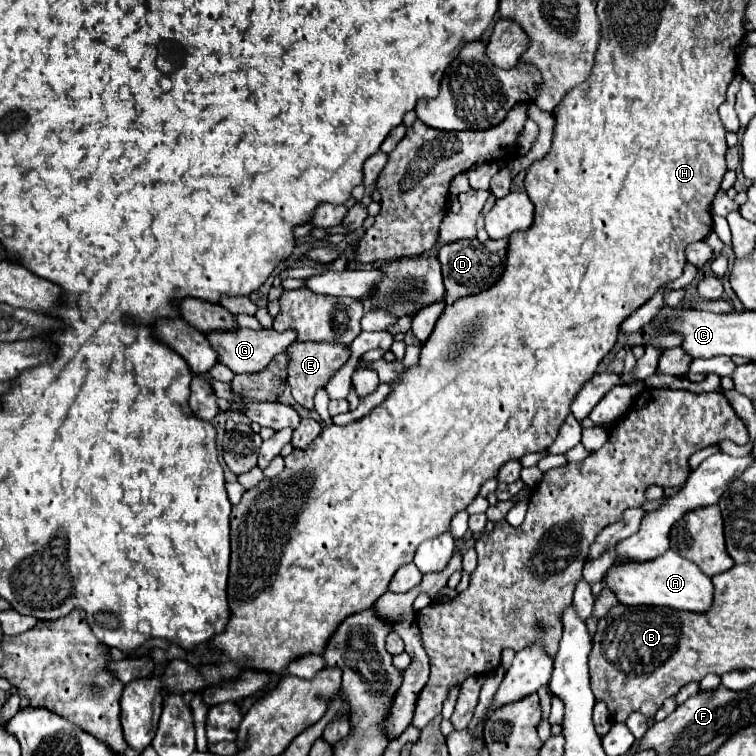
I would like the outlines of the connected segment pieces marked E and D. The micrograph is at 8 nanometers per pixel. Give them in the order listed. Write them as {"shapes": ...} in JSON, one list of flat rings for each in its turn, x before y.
{"shapes":[[[294,342,288,348,288,382,296,402,314,408,314,392,346,364,348,356,350,348,340,348,340,344]],[[478,238,456,240,456,244,452,242,452,244,442,246,438,252,438,260,442,264,442,276,444,276,444,286,446,286,446,298,444,298,446,304,452,304,462,296,478,294,490,288,504,272,506,248,508,248,508,240,480,242]]]}

